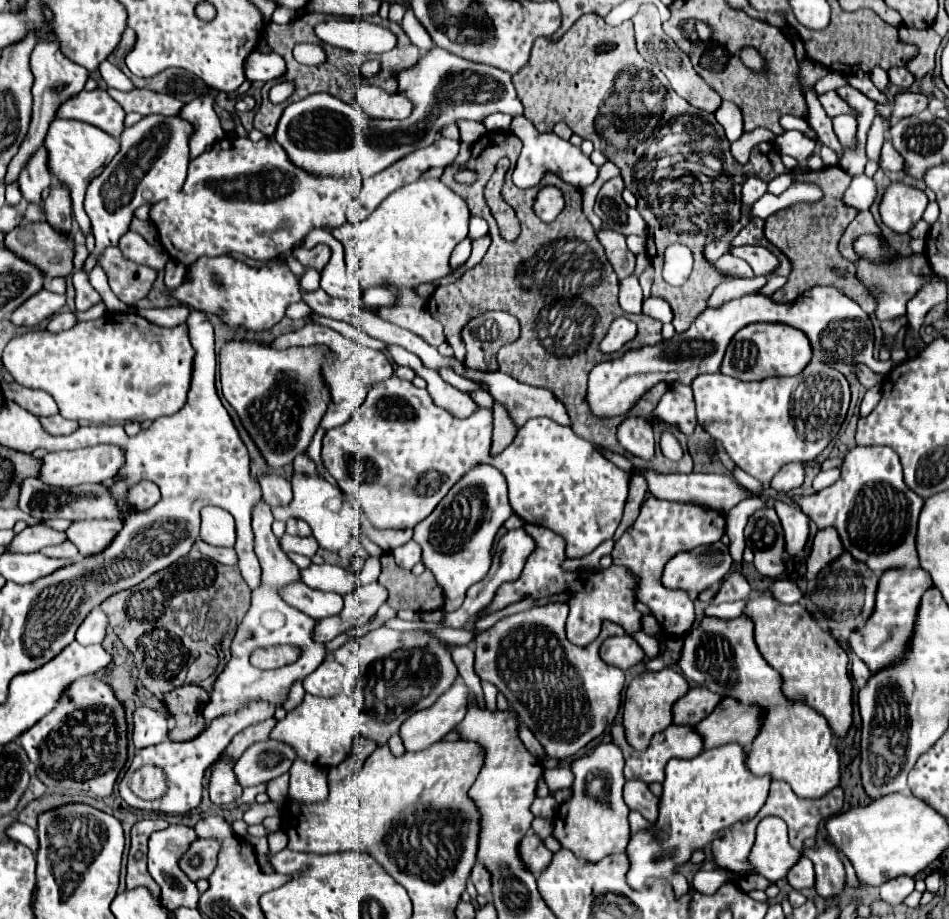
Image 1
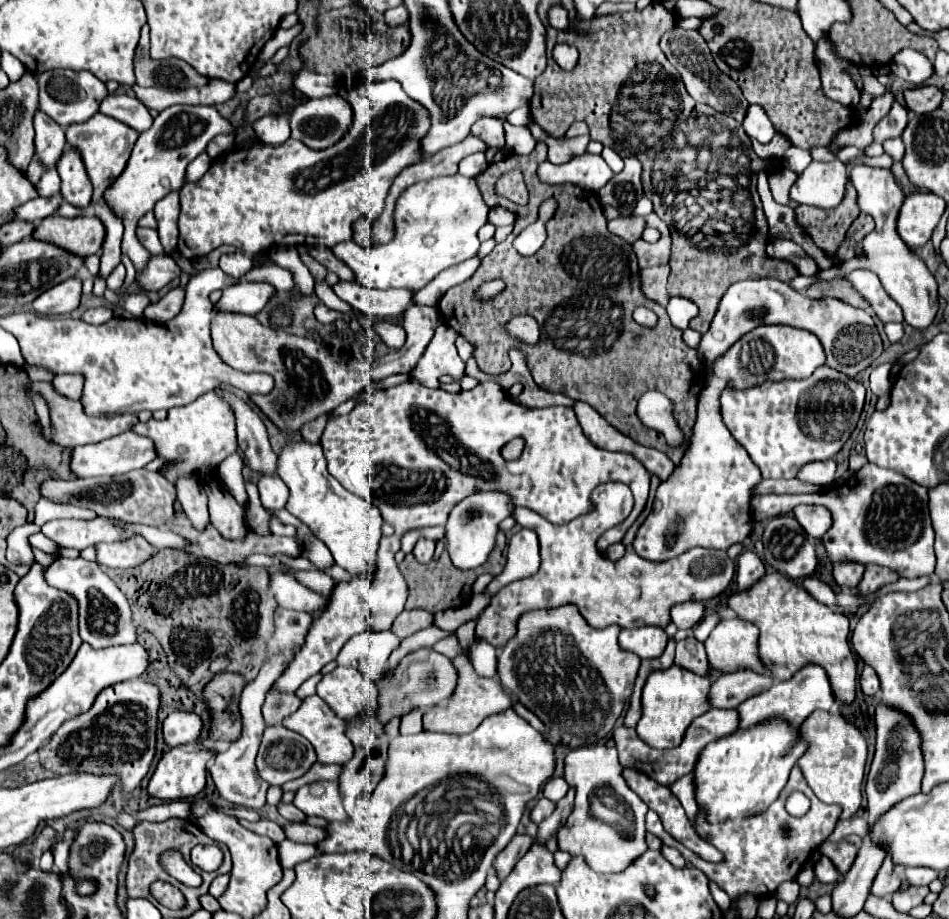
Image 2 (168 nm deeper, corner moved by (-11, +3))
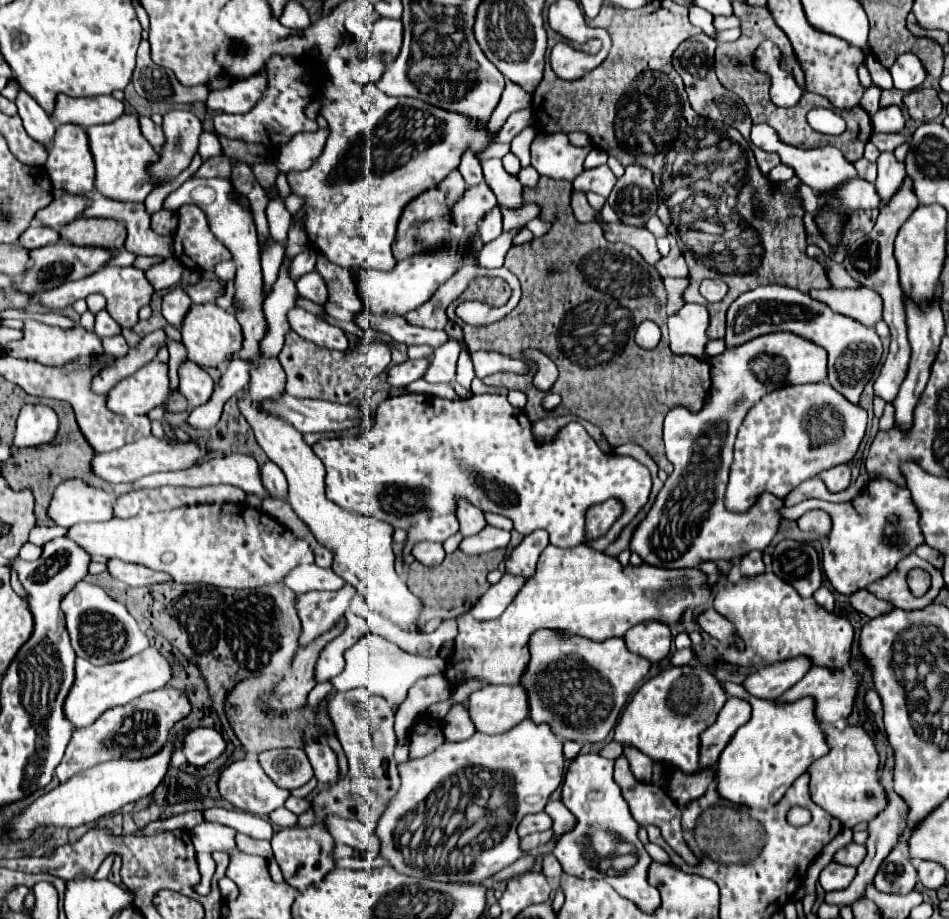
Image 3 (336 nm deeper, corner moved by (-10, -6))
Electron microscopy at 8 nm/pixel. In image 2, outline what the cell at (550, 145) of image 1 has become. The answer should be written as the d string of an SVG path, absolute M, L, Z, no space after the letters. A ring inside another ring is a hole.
M585 153L581 157L575 157L575 161L569 161L565 165L549 165L549 161L539 165L539 177L545 183L573 183L581 189L599 191L611 177L613 171L603 161L601 155Z

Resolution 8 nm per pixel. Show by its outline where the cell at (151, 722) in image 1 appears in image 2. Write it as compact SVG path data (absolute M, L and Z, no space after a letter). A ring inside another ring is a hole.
M175 711L163 721L163 737L165 743L171 747L199 741L201 731L203 731L203 721L197 713Z

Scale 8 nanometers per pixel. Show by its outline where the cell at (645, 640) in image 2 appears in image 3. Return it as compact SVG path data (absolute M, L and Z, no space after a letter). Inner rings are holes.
M642 622L636 624L632 630L628 630L624 640L628 650L656 664L670 654L672 634L670 634L670 626L664 626L662 622Z

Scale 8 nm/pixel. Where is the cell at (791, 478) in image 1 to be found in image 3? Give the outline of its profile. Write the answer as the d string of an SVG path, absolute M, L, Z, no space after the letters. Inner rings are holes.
M840 464L840 466L834 466L832 470L826 470L826 472L820 472L818 474L820 480L826 484L826 488L830 492L842 492L848 488L850 484L850 468L846 464Z

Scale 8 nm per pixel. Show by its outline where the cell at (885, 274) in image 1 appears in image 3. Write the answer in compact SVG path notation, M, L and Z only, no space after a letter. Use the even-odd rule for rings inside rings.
M866 286L860 288L832 288L832 290L810 290L810 298L828 304L834 312L844 314L862 322L864 326L874 326L882 320L882 302L880 294L868 290Z

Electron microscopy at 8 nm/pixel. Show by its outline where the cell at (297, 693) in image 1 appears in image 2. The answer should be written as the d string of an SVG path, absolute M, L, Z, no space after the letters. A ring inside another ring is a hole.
M403 609L397 615L397 619L393 623L393 629L399 633L401 639L405 639L405 637L417 633L419 629L429 627L429 625L433 625L433 613L429 613L425 609L411 609L411 611Z

